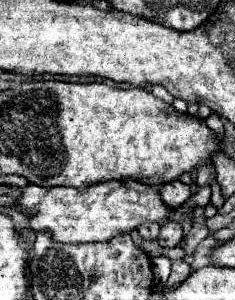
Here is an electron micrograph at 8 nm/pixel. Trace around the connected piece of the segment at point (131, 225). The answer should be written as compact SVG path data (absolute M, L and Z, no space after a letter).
M106 180L86 190L76 188L42 188L28 184L20 196L24 210L36 212L28 216L32 230L52 232L60 242L106 242L120 234L130 234L144 222L166 224L174 208L166 206L160 194L138 180Z

